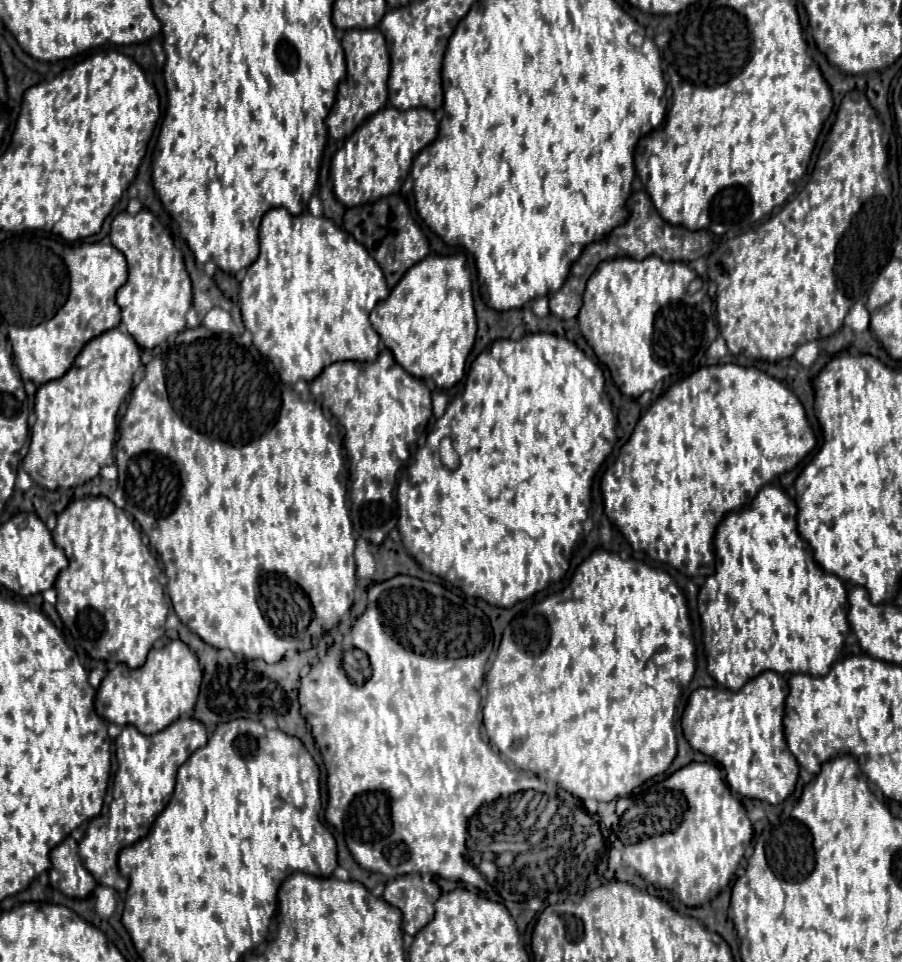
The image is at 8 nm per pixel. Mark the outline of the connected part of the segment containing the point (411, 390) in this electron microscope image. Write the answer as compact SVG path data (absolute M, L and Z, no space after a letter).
M382 348L378 358L374 362L334 362L326 366L312 382L310 382L310 394L314 400L321 402L322 407L329 407L332 414L338 418L338 422L346 428L346 450L350 458L350 476L352 476L352 488L350 488L350 518L354 526L354 534L366 538L368 542L380 544L386 534L396 528L398 518L398 506L392 498L396 472L410 456L410 444L418 440L420 434L426 434L426 428L432 418L432 400L428 386L420 380L408 374L402 366L398 366L392 358L392 352Z

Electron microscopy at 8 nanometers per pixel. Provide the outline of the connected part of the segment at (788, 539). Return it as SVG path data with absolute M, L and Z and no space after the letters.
M766 484L758 490L758 494L754 496L754 500L750 502L748 508L740 510L740 512L728 512L722 522L716 528L714 534L714 554L716 554L716 572L706 578L704 586L698 592L698 614L700 614L700 622L702 622L702 642L706 646L706 660L708 660L708 672L710 676L730 688L730 690L738 690L750 676L756 676L764 670L774 670L778 674L792 674L792 670L804 670L804 674L828 674L828 666L832 666L832 662L836 662L844 640L850 632L848 626L848 594L844 588L844 582L840 578L836 578L834 574L828 574L820 568L818 562L814 562L812 558L812 548L808 546L808 542L804 542L804 538L800 538L798 530L796 530L796 504L788 498L788 494L775 484Z

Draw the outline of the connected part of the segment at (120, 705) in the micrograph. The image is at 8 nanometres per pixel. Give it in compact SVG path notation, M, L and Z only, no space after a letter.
M172 640L160 650L152 648L148 652L146 664L140 668L132 670L126 664L118 664L114 670L110 670L96 692L96 712L106 722L114 722L120 726L134 724L142 734L156 734L156 730L164 730L164 726L170 726L176 718L194 710L200 682L202 682L202 670L200 670L198 658L182 640Z

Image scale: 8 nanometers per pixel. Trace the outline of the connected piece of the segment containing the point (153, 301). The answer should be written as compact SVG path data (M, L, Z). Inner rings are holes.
M142 208L138 214L120 212L110 226L110 242L128 260L128 280L116 293L122 322L142 348L154 348L164 338L186 328L186 312L192 306L192 284L184 266L182 252L174 246L170 232L156 216Z

